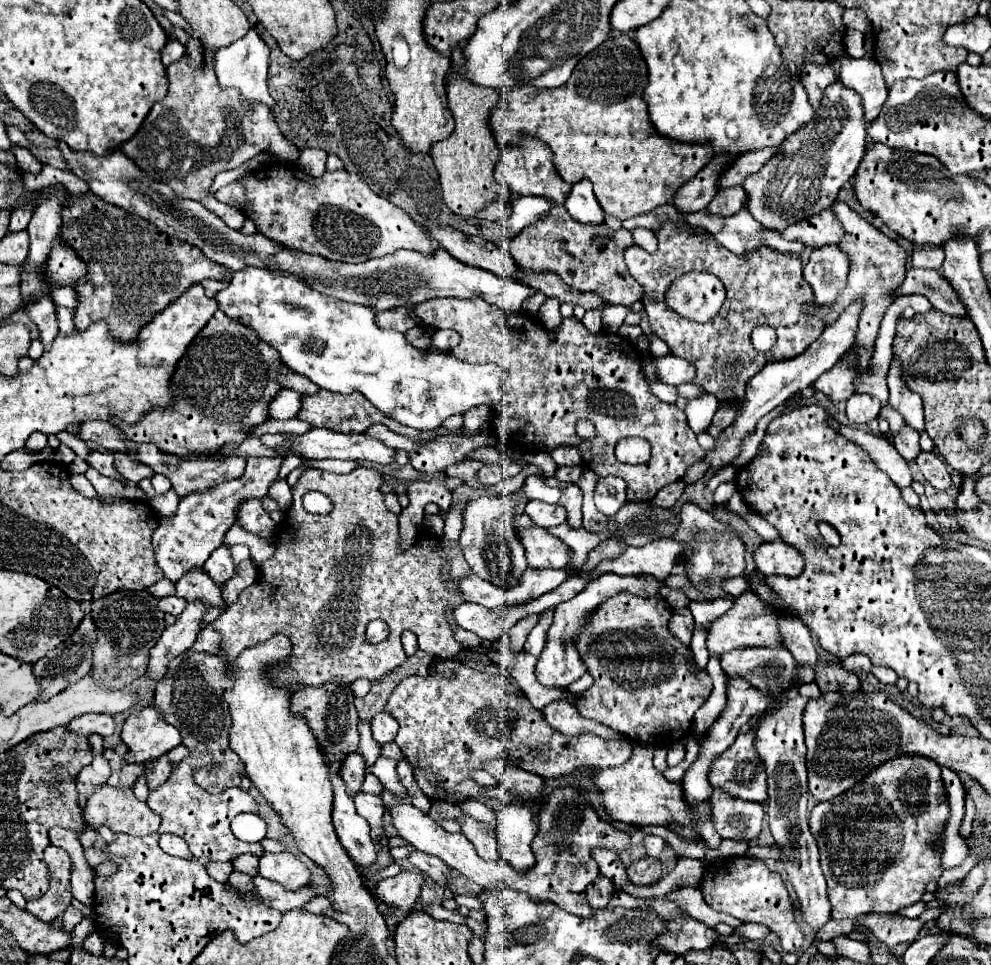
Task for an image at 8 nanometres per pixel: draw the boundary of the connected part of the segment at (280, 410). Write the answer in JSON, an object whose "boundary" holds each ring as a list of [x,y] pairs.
{"boundary":[[[280,389],[280,395],[272,399],[272,405],[268,405],[268,417],[272,419],[292,419],[300,411],[300,399],[302,395],[292,389]]]}

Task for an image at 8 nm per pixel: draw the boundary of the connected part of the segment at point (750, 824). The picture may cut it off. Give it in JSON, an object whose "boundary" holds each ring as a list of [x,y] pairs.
{"boundary":[[[714,789],[712,803],[712,823],[722,839],[734,841],[758,841],[764,807],[760,803],[732,799],[720,789]]]}

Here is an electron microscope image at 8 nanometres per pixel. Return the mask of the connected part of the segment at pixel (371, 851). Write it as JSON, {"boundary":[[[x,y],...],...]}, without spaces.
{"boundary":[[[332,761],[328,763],[328,769],[330,769],[330,781],[334,785],[332,821],[334,821],[338,839],[358,869],[370,867],[376,863],[376,849],[370,839],[368,821],[364,821],[364,817],[356,813],[354,801],[352,797],[348,797],[342,779],[338,777],[340,763]]]}

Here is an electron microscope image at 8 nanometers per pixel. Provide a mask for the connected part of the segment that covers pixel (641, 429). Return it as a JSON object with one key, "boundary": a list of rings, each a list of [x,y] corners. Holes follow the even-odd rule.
{"boundary":[[[480,297],[430,299],[420,305],[414,305],[412,315],[428,327],[458,331],[462,341],[458,343],[458,347],[452,349],[452,355],[456,359],[468,361],[468,363],[496,363],[498,367],[502,367],[504,397],[498,405],[492,407],[494,415],[491,423],[496,416],[502,419],[524,421],[524,429],[518,429],[518,437],[514,437],[516,443],[524,447],[534,447],[544,453],[552,453],[558,445],[574,445],[580,451],[586,467],[592,469],[598,477],[616,475],[626,481],[628,501],[652,499],[658,493],[658,489],[680,479],[678,465],[686,469],[688,465],[702,459],[702,449],[696,443],[696,435],[688,427],[686,413],[678,409],[678,405],[660,401],[650,391],[650,385],[640,371],[640,359],[636,351],[632,351],[634,345],[624,337],[620,337],[618,333],[608,333],[608,331],[590,333],[576,317],[564,317],[558,329],[554,331],[554,339],[550,339],[550,333],[548,329],[544,329],[542,323],[528,319],[528,315],[522,315],[522,313],[516,313],[516,317],[504,317],[504,313],[496,309],[496,305],[488,305],[486,301],[480,301]],[[580,417],[586,417],[596,425],[598,435],[592,441],[580,441],[580,437],[576,437],[574,425]],[[630,435],[644,437],[652,445],[652,457],[642,465],[620,463],[614,455],[614,445],[618,443],[618,439],[630,437]]]}

